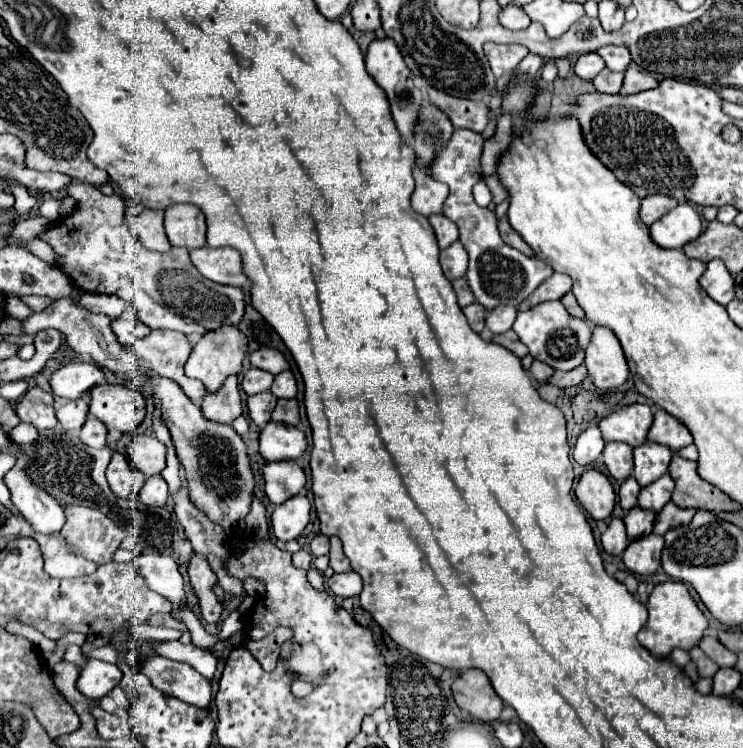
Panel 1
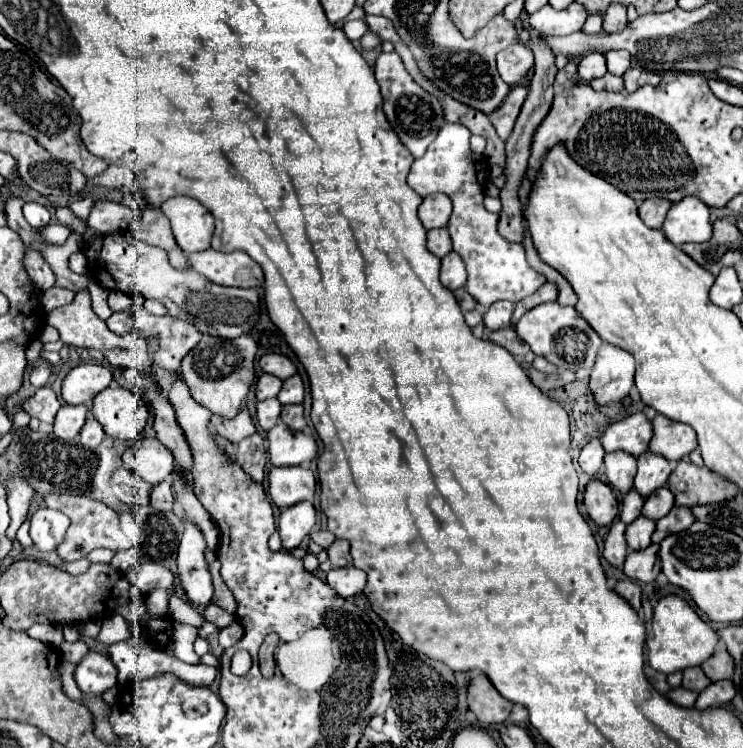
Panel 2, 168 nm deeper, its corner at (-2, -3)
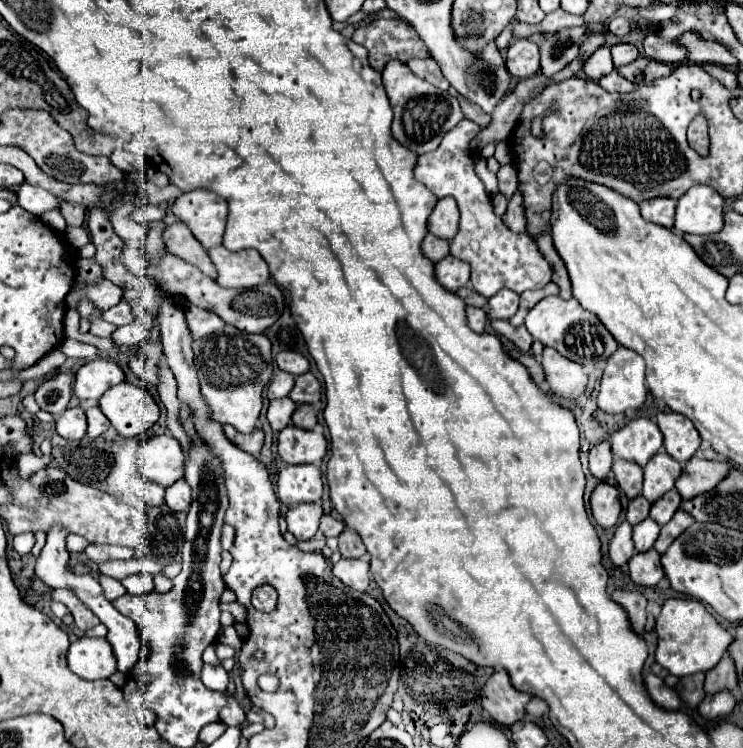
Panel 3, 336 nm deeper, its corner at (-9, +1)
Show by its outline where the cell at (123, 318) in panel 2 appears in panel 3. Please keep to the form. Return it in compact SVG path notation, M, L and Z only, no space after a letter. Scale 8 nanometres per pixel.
M122 300L122 302L116 304L114 308L106 310L106 312L102 314L102 318L104 318L106 322L110 322L110 324L124 326L124 324L130 324L130 322L132 322L132 308L130 308L128 302Z

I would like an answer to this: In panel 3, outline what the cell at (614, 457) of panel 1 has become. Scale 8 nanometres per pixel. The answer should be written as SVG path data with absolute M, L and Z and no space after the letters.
M614 460L612 472L616 476L618 486L624 490L624 494L630 500L640 496L640 492L642 492L642 468L638 468L634 462L628 462L628 460Z

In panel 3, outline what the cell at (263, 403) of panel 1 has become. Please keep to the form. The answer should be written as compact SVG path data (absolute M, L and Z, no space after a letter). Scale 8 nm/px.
M282 398L282 400L272 400L268 406L268 422L272 426L274 432L280 432L282 428L286 428L290 424L290 418L296 410L296 402L292 402L290 398Z

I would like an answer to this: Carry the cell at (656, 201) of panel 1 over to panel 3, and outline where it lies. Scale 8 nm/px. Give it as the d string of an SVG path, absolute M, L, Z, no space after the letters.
M652 198L640 204L642 218L654 224L660 224L664 228L674 226L674 210L676 210L674 198Z

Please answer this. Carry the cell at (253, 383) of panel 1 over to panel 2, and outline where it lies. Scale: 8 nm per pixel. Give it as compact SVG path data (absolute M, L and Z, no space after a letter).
M261 374L257 378L257 384L255 384L255 396L257 400L265 400L265 398L273 398L279 394L281 390L281 380L277 376L271 376L271 374Z

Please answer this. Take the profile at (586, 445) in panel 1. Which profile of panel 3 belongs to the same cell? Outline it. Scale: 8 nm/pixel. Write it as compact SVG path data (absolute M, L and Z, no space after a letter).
M604 440L604 442L596 444L594 448L590 448L590 472L598 480L604 480L610 474L612 462L614 462L614 456L610 450L610 442Z

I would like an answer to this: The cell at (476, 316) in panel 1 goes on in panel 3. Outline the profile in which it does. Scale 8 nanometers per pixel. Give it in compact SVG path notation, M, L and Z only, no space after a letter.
M466 306L466 322L470 326L470 330L474 332L484 332L484 324L486 324L486 312L484 308L474 308L474 306Z

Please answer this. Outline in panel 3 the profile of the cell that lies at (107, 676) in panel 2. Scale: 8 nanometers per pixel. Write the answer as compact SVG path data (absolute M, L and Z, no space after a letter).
M82 636L68 648L68 666L84 680L110 678L116 672L114 652L106 638Z

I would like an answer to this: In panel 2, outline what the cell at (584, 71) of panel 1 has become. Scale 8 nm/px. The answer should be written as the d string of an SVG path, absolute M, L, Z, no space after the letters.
M591 52L591 54L583 56L579 62L579 76L585 82L601 78L605 72L607 72L607 68L605 68L605 56L603 54Z

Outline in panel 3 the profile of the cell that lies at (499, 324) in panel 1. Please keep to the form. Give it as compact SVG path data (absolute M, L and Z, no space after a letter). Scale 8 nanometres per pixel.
M502 288L488 300L488 316L492 320L508 320L516 314L516 310L518 310L518 294L508 288Z

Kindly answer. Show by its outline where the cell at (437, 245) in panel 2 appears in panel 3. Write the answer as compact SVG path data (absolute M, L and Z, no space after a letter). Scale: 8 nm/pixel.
M426 234L424 240L422 240L422 254L432 260L432 262L438 262L442 260L446 254L448 254L448 242L442 242L438 238L434 238L434 234Z

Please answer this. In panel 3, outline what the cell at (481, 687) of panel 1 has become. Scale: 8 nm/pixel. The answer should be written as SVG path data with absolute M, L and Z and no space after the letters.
M506 670L494 672L484 690L482 690L482 706L490 712L490 716L504 726L510 726L524 718L524 706L532 696L520 692L512 686Z

